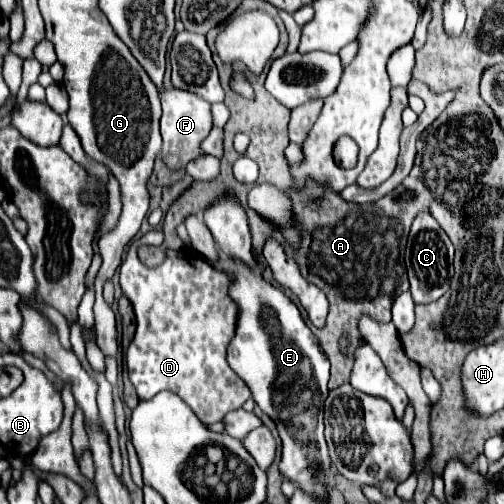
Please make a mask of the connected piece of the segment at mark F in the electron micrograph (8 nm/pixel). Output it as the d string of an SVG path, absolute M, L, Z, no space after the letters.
M164 90L162 92L162 118L160 118L160 130L162 130L162 158L170 168L184 168L190 160L202 156L200 142L208 136L212 130L212 116L210 116L210 104L202 100L200 96L194 96L186 90Z

